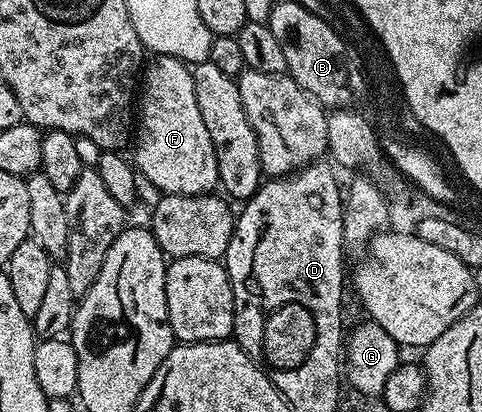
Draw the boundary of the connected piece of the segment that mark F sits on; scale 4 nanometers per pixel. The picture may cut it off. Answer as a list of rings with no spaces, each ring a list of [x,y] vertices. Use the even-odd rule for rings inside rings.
[[[158,55],[146,62],[137,89],[137,128],[133,133],[133,149],[134,145],[134,168],[141,174],[142,180],[144,177],[149,184],[156,185],[160,194],[201,195],[216,192],[219,185],[217,151],[213,151],[213,139],[209,139],[205,119],[201,119],[201,110],[197,107],[197,91],[193,91],[193,75],[188,62]]]

